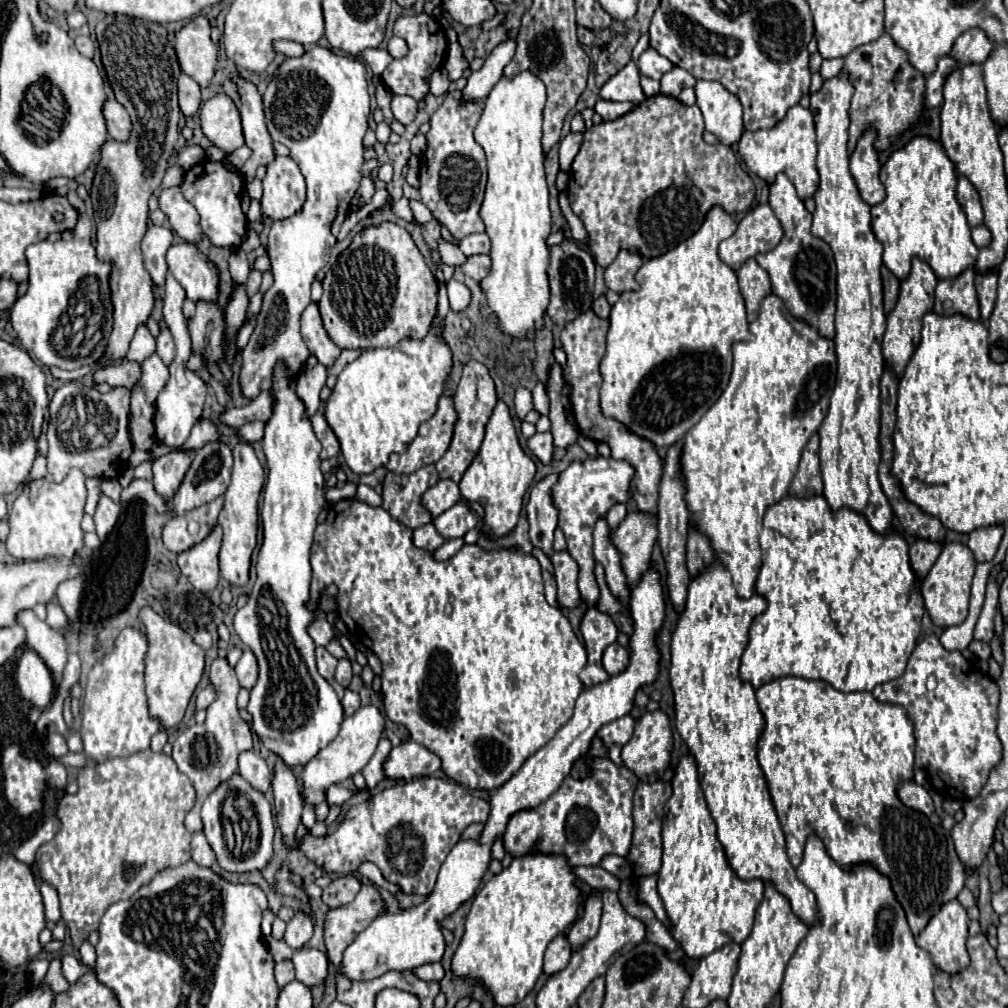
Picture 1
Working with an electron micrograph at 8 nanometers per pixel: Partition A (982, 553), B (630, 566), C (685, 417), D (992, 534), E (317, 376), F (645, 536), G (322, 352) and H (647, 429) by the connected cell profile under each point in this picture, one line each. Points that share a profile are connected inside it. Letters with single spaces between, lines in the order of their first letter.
A D
B F
C H
E
G

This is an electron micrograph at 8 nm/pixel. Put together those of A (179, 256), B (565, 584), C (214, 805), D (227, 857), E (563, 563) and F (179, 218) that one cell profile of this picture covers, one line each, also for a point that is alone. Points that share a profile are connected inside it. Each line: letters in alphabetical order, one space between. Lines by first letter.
A
B E
C D
F

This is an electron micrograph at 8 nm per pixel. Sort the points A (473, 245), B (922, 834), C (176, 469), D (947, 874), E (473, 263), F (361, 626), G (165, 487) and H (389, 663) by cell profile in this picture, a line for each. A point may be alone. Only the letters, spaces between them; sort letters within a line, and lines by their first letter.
A
B D
C G
E
F H

